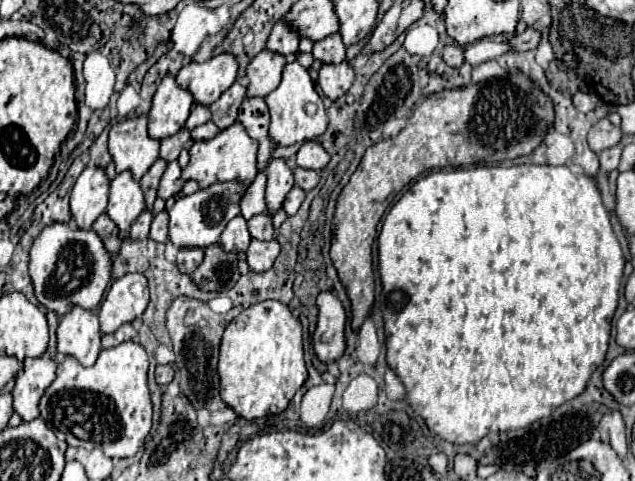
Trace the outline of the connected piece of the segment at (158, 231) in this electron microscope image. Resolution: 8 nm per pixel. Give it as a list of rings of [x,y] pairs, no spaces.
[[[162,211],[154,217],[152,227],[150,227],[150,239],[158,241],[158,243],[168,241],[168,215],[166,215],[166,211]]]

